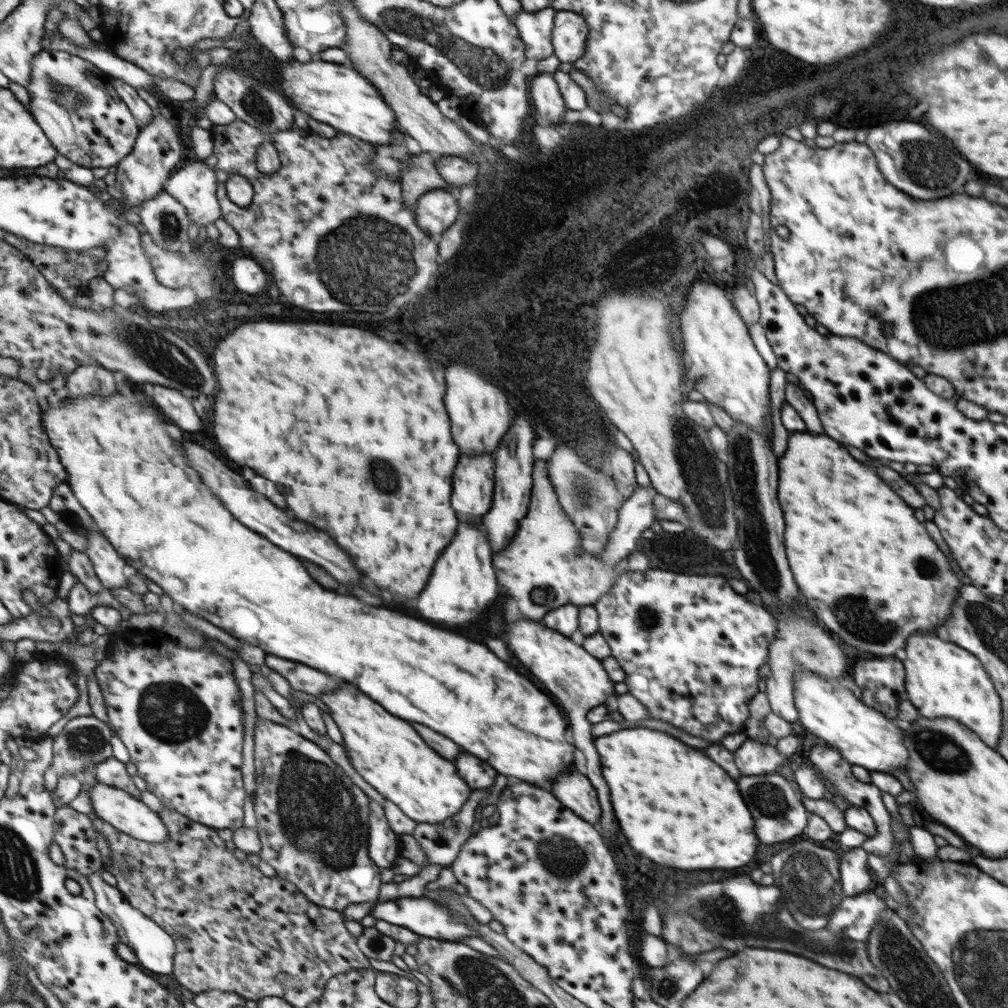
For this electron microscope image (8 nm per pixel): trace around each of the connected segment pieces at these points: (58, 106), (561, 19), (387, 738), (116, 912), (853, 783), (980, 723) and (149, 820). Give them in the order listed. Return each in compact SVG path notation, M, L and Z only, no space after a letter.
M43 50L35 60L31 84L26 88L30 92L30 107L36 120L40 122L46 134L59 152L74 163L86 168L112 168L135 151L143 129L138 123L129 104L122 98L113 82L112 76L93 62L81 56L61 50Z
M557 11L551 36L553 54L561 62L573 63L584 54L588 33L587 22L582 16L572 11Z
M342 682L341 686L326 693L322 700L343 733L356 772L417 824L440 824L456 816L472 792L472 788L458 776L456 766L438 756L408 722L388 714L378 702L356 688L357 684Z
M102 872L89 876L89 880L97 892L99 907L115 922L119 928L120 940L131 947L138 956L139 964L148 970L158 974L174 974L176 968L176 955L178 954L175 937L167 932L158 921L142 912L127 899L127 896L119 889L112 887L102 876Z
M824 746L813 747L808 760L811 766L813 766L813 769L821 776L821 779L826 782L833 793L842 795L848 803L855 807L864 808L872 816L877 828L877 834L869 838L860 847L870 855L892 856L894 833L892 833L891 816L882 800L882 791L871 782L868 784L860 782L852 772L852 765L836 749L830 746L826 746L826 748Z
M928 631L910 636L905 651L905 689L908 700L921 716L931 719L953 718L972 728L978 736L984 736L984 740L988 740L988 744L996 748L1002 726L1000 698L979 657L968 652L968 649L960 648L960 645L952 641L944 641Z
M97 779L90 785L90 796L94 801L94 808L97 816L104 820L108 820L109 824L120 828L121 832L126 832L129 836L136 839L144 840L146 843L163 844L170 841L170 829L164 824L164 819L160 813L154 812L148 804L132 795L122 788L102 784Z

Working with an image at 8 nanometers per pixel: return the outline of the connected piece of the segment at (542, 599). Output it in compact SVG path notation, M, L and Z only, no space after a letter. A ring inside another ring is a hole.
M536 460L532 470L532 502L528 516L519 522L515 534L516 544L511 540L508 552L495 555L496 568L500 568L500 584L512 600L518 602L518 610L523 618L542 622L549 611L564 605L589 606L597 603L611 590L619 574L630 571L627 558L609 566L598 562L594 556L585 551L581 545L581 532L560 504L556 488L549 479L546 461Z

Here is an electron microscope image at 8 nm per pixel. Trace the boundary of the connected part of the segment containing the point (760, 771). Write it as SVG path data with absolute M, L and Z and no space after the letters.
M747 738L734 752L734 758L742 776L758 776L775 772L786 756L780 754L772 745Z

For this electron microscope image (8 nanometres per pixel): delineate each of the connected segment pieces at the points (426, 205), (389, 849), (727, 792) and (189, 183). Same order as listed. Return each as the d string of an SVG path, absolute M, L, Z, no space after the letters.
M446 188L425 192L415 206L418 225L428 236L440 236L459 215L456 198Z
M370 802L370 830L368 830L368 852L372 862L378 868L389 868L394 864L394 860L400 856L398 836L391 830L388 820L385 817L383 808L378 802Z
M644 727L600 736L596 738L596 744L600 744L600 756L604 756L604 778L612 792L614 812L624 836L628 836L628 842L636 852L658 864L676 864L676 868L682 870L734 870L746 866L754 858L760 844L754 834L754 818L750 816L736 782L708 756L668 734Z
M204 159L175 171L166 190L186 206L194 229L223 218L216 167L208 167Z

